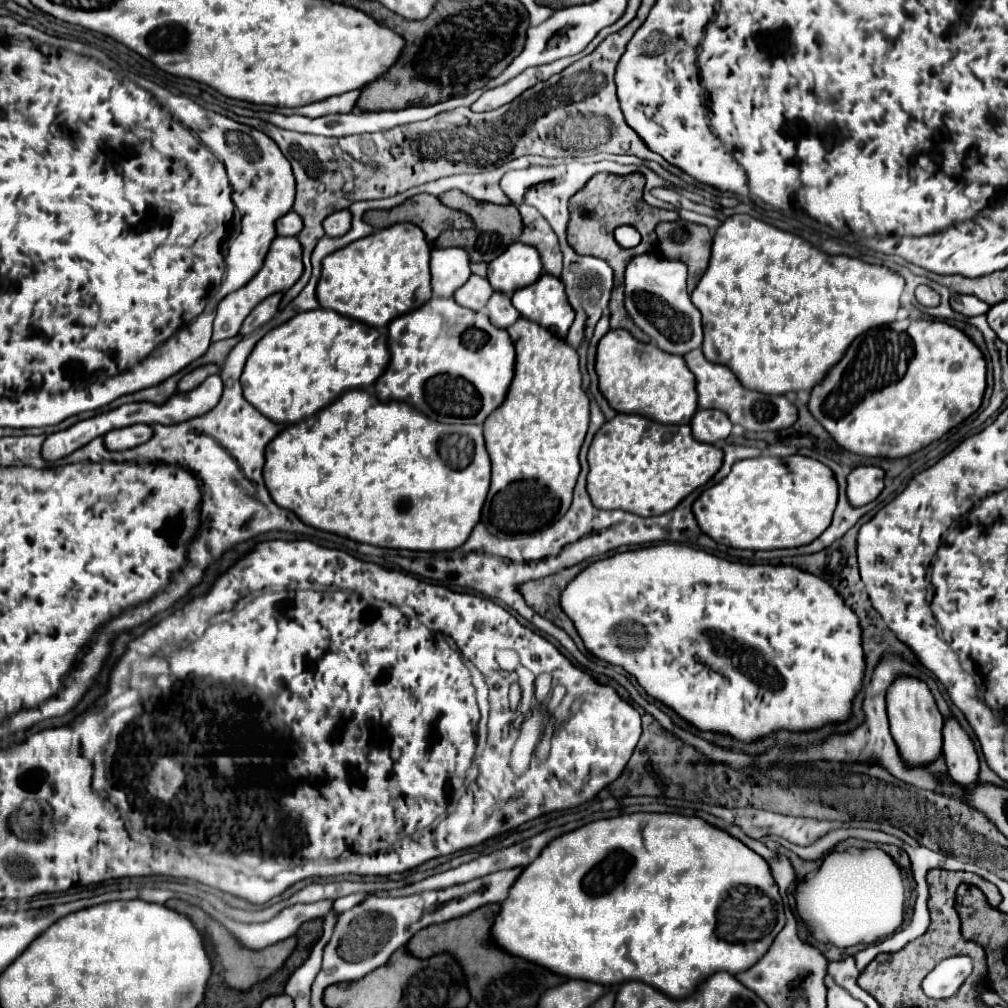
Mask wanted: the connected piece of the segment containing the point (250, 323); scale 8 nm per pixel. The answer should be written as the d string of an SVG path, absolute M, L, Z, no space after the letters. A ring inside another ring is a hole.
M275 292L275 294L267 296L263 302L259 302L257 308L251 312L251 316L247 316L247 320L243 322L243 328L241 328L243 332L239 332L239 334L245 336L245 334L253 332L255 328L259 328L261 324L265 324L267 320L271 320L271 316L277 312L277 306L279 306L281 298L283 298L283 294Z

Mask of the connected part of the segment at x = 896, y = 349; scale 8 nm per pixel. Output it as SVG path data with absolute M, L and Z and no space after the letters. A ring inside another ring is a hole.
M895 320L857 336L843 358L813 386L807 408L843 450L869 458L903 458L939 440L981 406L985 372L983 352L961 330L941 320Z

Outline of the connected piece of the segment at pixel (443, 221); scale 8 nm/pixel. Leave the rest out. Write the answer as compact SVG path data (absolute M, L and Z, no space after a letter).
M431 194L413 196L405 200L401 206L395 206L391 210L365 212L363 218L373 228L385 228L395 222L413 222L419 228L423 228L429 242L433 242L443 230L449 228L457 228L457 230L475 228L471 216L445 206L437 196Z

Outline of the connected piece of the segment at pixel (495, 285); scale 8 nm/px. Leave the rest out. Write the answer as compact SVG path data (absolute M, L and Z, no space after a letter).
M521 242L511 244L503 256L497 256L487 270L487 280L495 292L511 296L515 290L531 286L539 280L543 268L535 248Z

